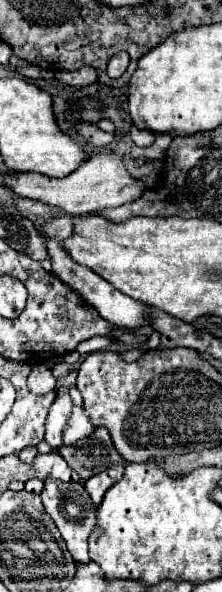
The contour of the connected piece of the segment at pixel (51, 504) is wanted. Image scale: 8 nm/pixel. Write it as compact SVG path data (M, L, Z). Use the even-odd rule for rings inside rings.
M45 479L41 499L43 499L45 511L51 515L57 529L61 531L73 559L77 563L89 563L91 559L89 559L89 551L87 551L87 539L93 533L95 523L97 523L97 507L93 505L87 491L83 489L83 483L79 483L79 481L77 483L63 483L57 479Z

